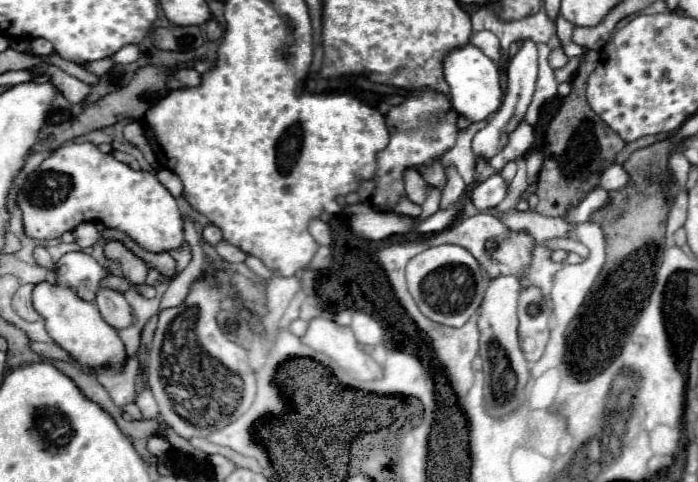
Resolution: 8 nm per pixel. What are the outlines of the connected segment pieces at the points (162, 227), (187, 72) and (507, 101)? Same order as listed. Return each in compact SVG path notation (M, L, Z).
M66 143L52 151L40 167L26 179L22 191L18 193L18 207L22 211L24 233L30 239L56 239L66 231L74 231L86 221L100 221L108 229L118 229L130 235L140 247L148 251L170 251L184 243L182 217L170 191L148 171L134 171L128 165L116 161L112 155L102 153L98 145Z
M178 69L178 73L174 73L174 77L186 87L194 87L200 83L200 73L194 69Z
M524 39L522 49L512 57L512 61L508 65L508 87L506 87L502 107L494 113L494 117L488 121L488 125L474 135L472 151L474 151L476 159L490 161L496 153L500 153L506 147L510 133L522 123L522 119L524 119L524 115L526 115L526 111L528 111L528 107L532 103L532 95L534 95L534 87L536 87L536 75L538 75L536 43L532 43L530 39Z

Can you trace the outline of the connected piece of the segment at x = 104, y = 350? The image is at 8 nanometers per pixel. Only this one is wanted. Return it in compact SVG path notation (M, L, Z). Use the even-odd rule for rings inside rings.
M38 283L34 287L32 301L34 301L34 309L46 321L48 335L64 351L70 353L70 357L82 367L84 373L94 375L94 369L110 369L110 371L124 369L128 359L126 347L118 331L112 325L106 325L106 321L102 321L102 315L98 313L98 307L94 303L78 299L70 287L50 285L50 283Z

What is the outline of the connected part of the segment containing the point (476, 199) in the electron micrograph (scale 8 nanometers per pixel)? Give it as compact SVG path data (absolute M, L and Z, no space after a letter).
M496 173L474 187L472 203L478 211L488 211L488 209L496 207L506 197L506 191L508 191L508 187L506 187L504 179Z

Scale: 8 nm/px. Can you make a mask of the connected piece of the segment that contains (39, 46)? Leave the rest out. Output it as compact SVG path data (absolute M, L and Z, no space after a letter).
M42 37L32 39L32 41L30 41L30 45L32 45L34 55L50 55L50 53L54 51L54 49L52 49L52 43L50 43L48 39L42 39Z

